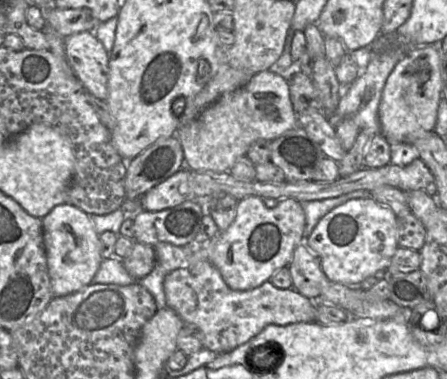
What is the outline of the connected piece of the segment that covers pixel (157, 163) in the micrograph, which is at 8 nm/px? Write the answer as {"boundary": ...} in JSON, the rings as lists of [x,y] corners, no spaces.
{"boundary":[[[176,135],[161,139],[127,161],[125,198],[135,200],[185,167],[184,152]]]}

